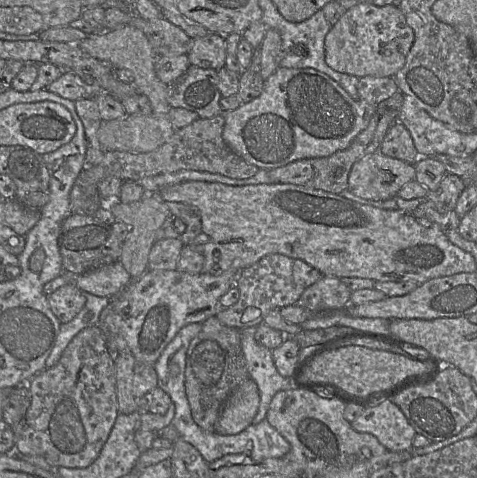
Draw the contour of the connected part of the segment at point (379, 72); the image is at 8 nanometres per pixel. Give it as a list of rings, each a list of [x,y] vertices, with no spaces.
[[[358,3],[348,9],[325,36],[325,62],[335,71],[358,78],[394,77],[404,66],[413,42],[414,32],[399,7]]]

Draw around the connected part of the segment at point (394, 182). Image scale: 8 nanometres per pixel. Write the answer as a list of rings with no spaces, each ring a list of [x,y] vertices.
[[[377,151],[357,160],[348,176],[348,190],[364,199],[394,198],[409,181],[415,180],[412,163]]]

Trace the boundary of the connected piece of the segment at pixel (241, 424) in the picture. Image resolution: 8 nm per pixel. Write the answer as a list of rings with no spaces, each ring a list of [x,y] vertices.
[[[249,377],[229,396],[215,425],[215,433],[237,434],[250,426],[260,403],[260,394],[255,381]]]

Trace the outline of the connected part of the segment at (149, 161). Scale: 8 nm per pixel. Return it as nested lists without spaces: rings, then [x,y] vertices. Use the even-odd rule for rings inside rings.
[[[224,113],[212,118],[198,118],[191,124],[175,130],[162,146],[147,153],[107,151],[102,165],[105,176],[112,175],[125,181],[137,181],[144,177],[156,176],[181,170],[207,171],[233,179],[245,179],[255,175],[259,167],[246,162],[225,143],[222,137]]]

